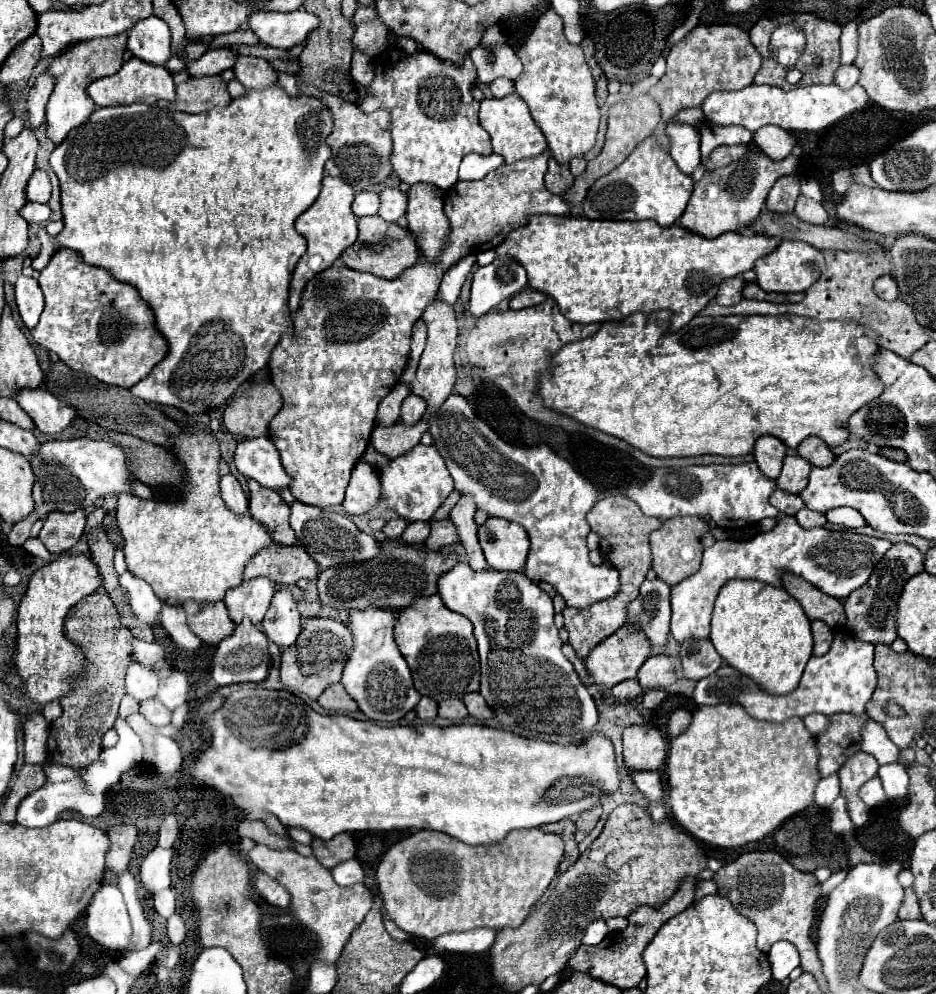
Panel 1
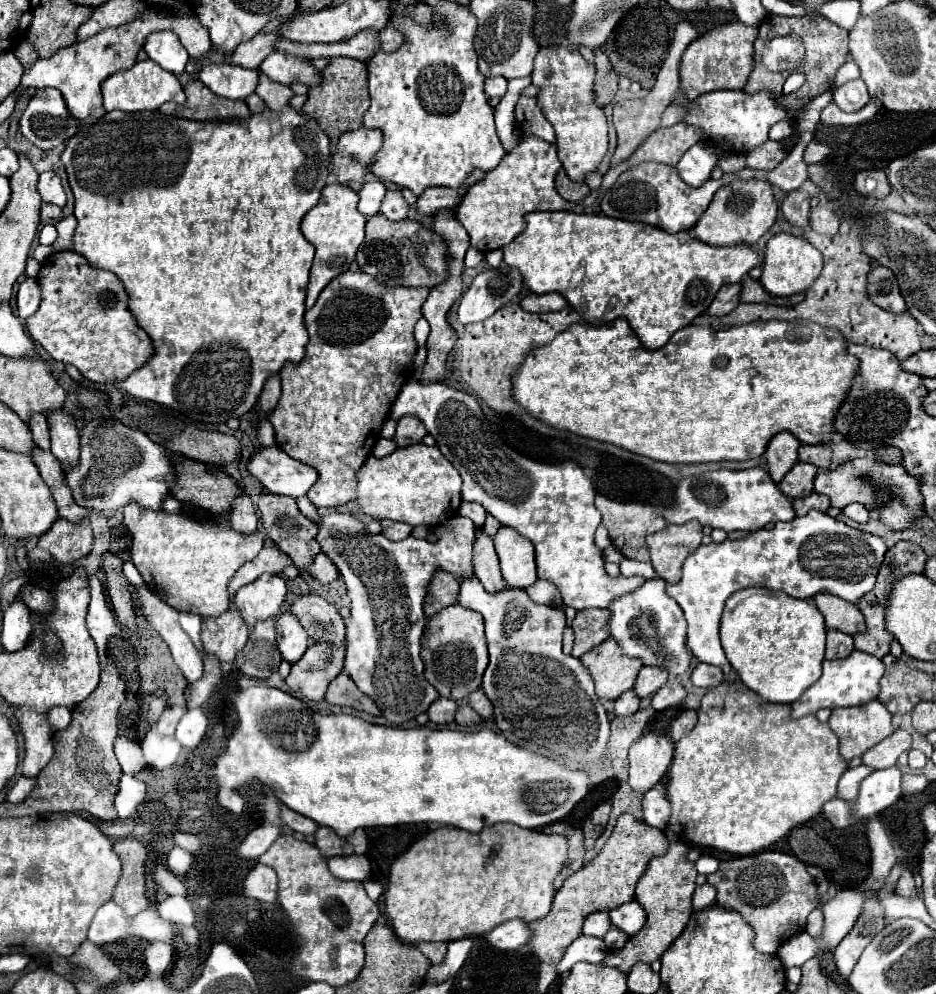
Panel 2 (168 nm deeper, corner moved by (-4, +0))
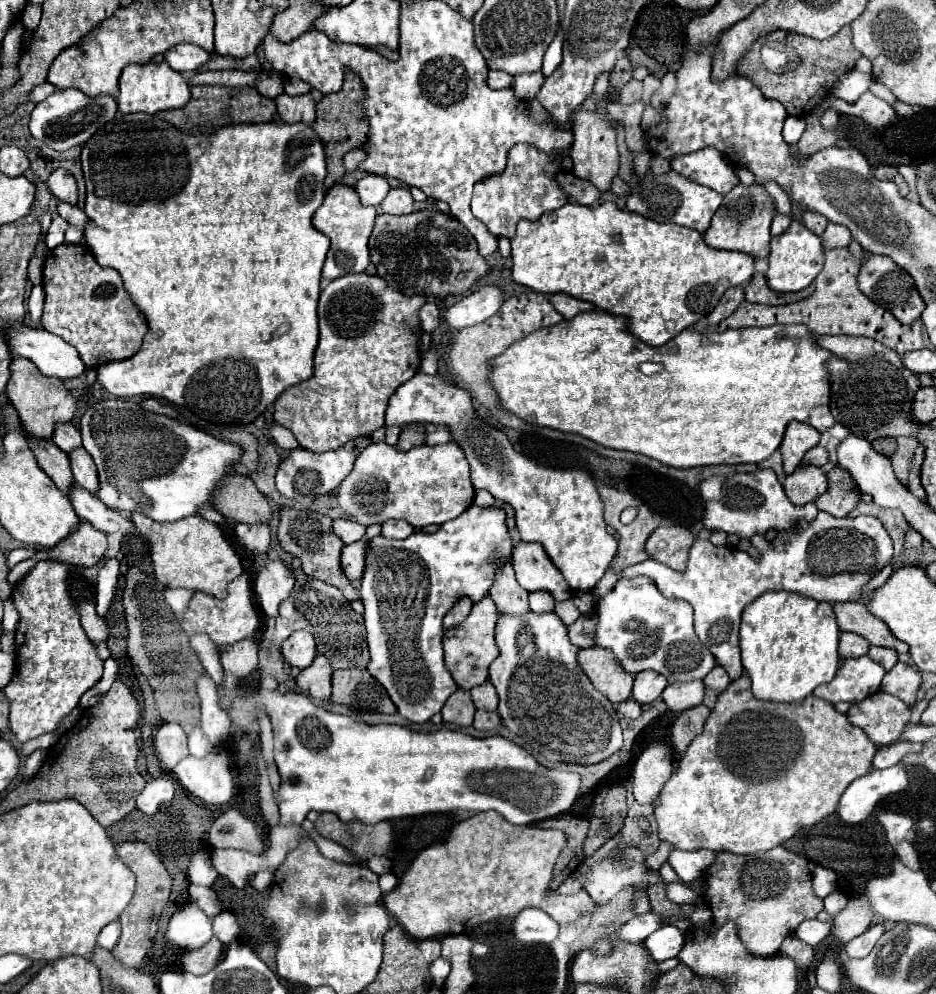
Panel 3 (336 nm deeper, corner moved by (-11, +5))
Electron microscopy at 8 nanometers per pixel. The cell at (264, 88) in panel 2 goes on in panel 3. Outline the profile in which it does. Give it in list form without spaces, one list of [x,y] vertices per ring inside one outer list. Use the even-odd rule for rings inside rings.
[[[281,94],[281,96],[275,98],[275,104],[277,104],[277,112],[281,116],[281,122],[285,122],[285,124],[305,122],[305,124],[313,126],[315,102],[313,102],[311,94],[303,94],[303,96]]]

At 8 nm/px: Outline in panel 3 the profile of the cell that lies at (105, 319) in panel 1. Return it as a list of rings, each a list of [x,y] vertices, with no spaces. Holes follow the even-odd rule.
[[[61,244],[55,250],[49,250],[43,270],[43,290],[45,290],[45,310],[41,326],[51,334],[61,336],[65,342],[73,344],[79,350],[79,356],[87,368],[97,368],[111,360],[125,360],[139,352],[143,336],[147,334],[145,316],[137,310],[129,294],[125,292],[119,272],[113,268],[99,266],[87,246]]]

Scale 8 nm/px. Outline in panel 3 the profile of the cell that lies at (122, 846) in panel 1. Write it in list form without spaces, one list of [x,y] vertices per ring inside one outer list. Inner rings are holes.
[[[123,842],[117,846],[117,856],[125,862],[125,866],[135,874],[137,878],[137,890],[135,896],[131,900],[131,904],[127,906],[127,910],[123,910],[121,914],[121,924],[123,924],[123,932],[121,938],[117,942],[117,946],[111,950],[113,956],[127,968],[139,968],[143,958],[147,956],[149,948],[153,946],[153,938],[157,934],[157,924],[159,924],[159,916],[163,912],[163,908],[169,904],[169,892],[171,892],[171,876],[165,870],[163,862],[157,858],[157,854],[145,844],[145,842]]]

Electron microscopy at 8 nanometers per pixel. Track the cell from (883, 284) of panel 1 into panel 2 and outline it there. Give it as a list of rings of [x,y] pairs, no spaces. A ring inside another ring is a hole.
[[[882,265],[872,269],[868,275],[868,297],[882,309],[888,309],[892,313],[904,313],[906,303],[900,295],[898,281],[894,273]]]

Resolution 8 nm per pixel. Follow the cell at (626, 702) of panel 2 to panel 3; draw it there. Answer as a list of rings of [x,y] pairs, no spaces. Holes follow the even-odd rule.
[[[625,700],[625,702],[617,704],[617,712],[619,712],[621,716],[633,720],[633,718],[639,718],[639,714],[641,714],[641,706],[635,704],[635,700]]]

